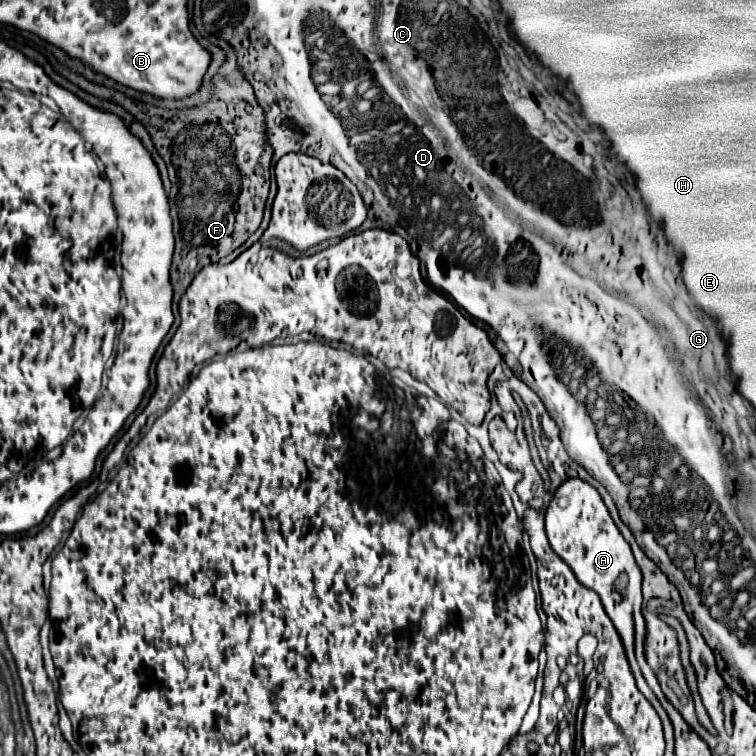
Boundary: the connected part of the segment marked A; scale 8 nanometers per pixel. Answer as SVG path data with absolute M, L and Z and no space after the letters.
M570 477L564 481L550 505L544 511L546 535L550 547L556 555L570 565L578 581L592 591L596 591L602 599L606 613L610 615L614 627L618 629L624 647L628 653L634 651L634 619L630 617L630 589L628 589L628 571L634 567L630 545L624 541L622 533L614 525L600 493L586 481L578 477Z

